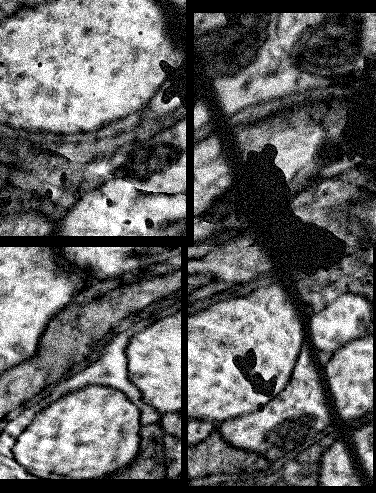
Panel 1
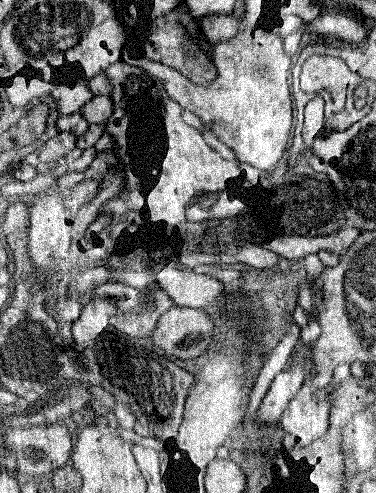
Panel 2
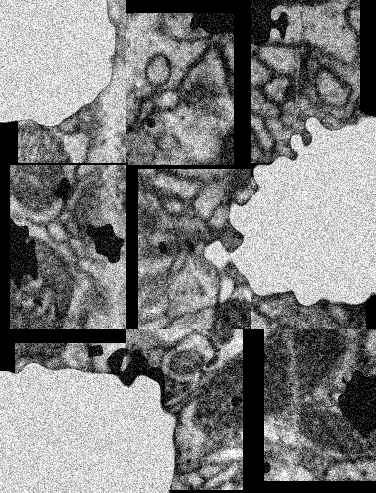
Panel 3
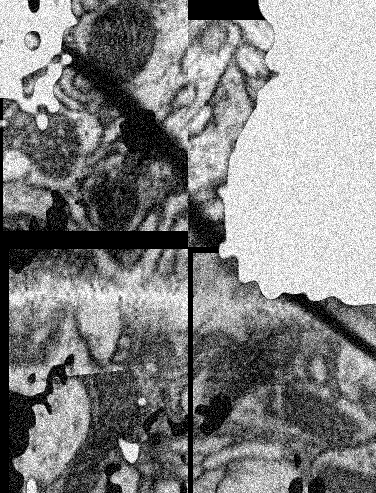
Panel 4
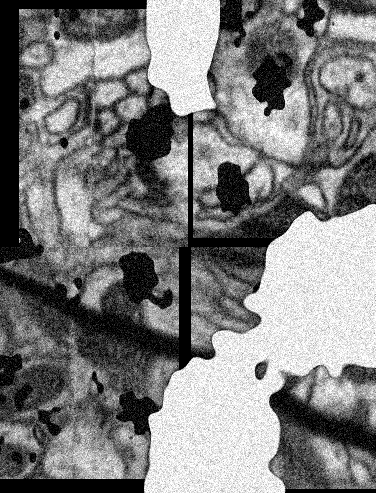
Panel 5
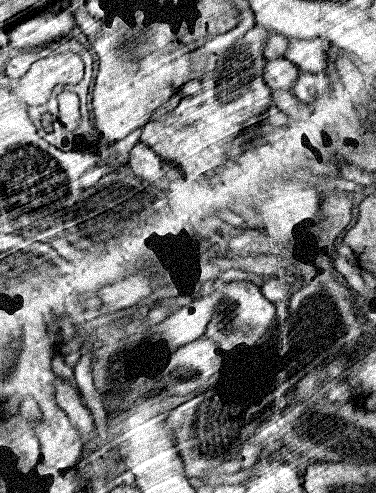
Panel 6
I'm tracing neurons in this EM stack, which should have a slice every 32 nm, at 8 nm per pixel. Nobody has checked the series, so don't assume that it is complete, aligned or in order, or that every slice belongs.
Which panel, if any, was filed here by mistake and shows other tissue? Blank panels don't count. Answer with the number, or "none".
1

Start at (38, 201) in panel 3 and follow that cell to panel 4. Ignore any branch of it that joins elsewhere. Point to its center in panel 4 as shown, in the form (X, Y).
(40, 142)

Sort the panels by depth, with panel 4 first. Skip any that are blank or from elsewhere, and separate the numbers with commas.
4, 3, 5, 6, 2

